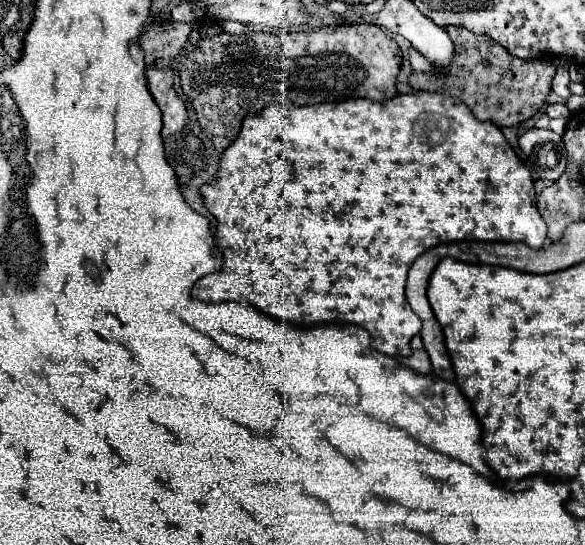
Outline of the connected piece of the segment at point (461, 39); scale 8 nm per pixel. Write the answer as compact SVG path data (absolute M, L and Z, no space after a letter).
M451 26L445 30L455 44L455 56L447 68L433 66L435 74L413 72L409 61L410 42L401 38L401 35L390 34L402 53L403 60L399 78L405 82L409 78L411 88L455 96L469 106L475 118L491 120L497 126L515 126L519 122L525 122L543 106L547 94L551 92L551 82L557 70L555 64L549 64L545 60L519 60L511 56L511 52L507 52L503 46L495 44L489 36L473 34L465 28Z

